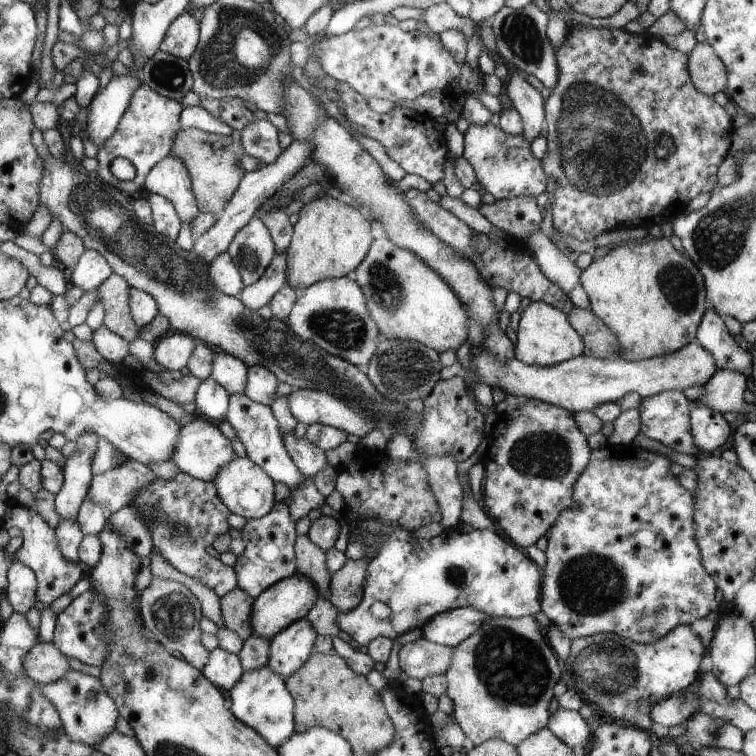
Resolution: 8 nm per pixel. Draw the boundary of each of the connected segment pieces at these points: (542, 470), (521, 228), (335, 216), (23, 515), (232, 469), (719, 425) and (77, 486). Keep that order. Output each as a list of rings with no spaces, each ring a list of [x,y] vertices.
[[[526,397],[522,404],[519,405],[519,408],[516,408],[513,412],[497,414],[488,441],[489,447],[484,454],[484,458],[481,460],[481,463],[484,465],[484,475],[486,476],[486,478],[484,478],[484,505],[482,508],[486,510],[487,516],[495,524],[498,524],[498,528],[506,534],[506,538],[510,541],[516,542],[521,548],[535,546],[536,540],[538,540],[540,536],[544,536],[550,528],[553,528],[556,525],[557,519],[560,517],[562,510],[571,507],[574,502],[573,486],[577,483],[577,479],[581,477],[582,470],[586,469],[586,464],[589,464],[589,459],[591,458],[591,449],[588,448],[586,435],[581,431],[581,428],[575,419],[574,412],[543,402],[540,399]]]
[[[532,196],[503,199],[490,205],[483,204],[478,210],[500,231],[523,240],[534,230],[540,229],[543,222],[536,197]]]
[[[331,196],[308,202],[298,214],[300,219],[294,226],[294,237],[290,247],[285,253],[287,285],[292,289],[304,291],[316,282],[325,279],[346,277],[349,272],[356,271],[365,261],[373,245],[371,236],[371,222],[363,211],[354,208],[342,197],[334,199]]]
[[[20,504],[12,506],[6,514],[5,530],[16,527],[22,533],[23,546],[14,554],[11,561],[17,559],[28,566],[37,577],[37,601],[42,606],[50,606],[59,597],[70,593],[81,579],[88,576],[88,569],[82,562],[70,563],[57,546],[56,531],[40,515]]]
[[[235,455],[231,462],[223,465],[218,470],[213,484],[225,506],[233,514],[244,517],[246,521],[266,517],[266,514],[269,514],[270,510],[273,510],[276,505],[274,502],[275,483],[273,479],[247,457],[239,458]]]
[[[691,402],[689,422],[691,436],[697,447],[696,455],[712,454],[719,447],[722,447],[722,444],[724,444],[724,442],[728,440],[728,436],[730,436],[731,424],[728,424],[728,422],[724,420],[724,417],[718,412],[712,411],[708,406],[703,406],[701,403]]]
[[[93,433],[83,434],[82,437],[76,440],[78,446],[74,445],[73,455],[66,458],[66,464],[63,467],[63,486],[55,495],[55,510],[62,521],[74,521],[87,498],[90,484],[94,477],[94,474],[92,474],[92,458],[97,452],[97,442],[99,439]]]

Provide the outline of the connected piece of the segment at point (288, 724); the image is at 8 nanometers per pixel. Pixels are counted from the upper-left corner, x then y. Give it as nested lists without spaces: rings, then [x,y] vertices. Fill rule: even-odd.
[[[268,666],[246,672],[230,690],[230,710],[245,726],[252,727],[274,749],[278,749],[295,734],[294,700],[286,689],[284,678]]]

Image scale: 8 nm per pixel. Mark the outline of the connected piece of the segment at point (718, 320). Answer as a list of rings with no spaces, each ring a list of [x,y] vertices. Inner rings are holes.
[[[712,309],[706,310],[697,330],[696,341],[712,357],[719,370],[740,372],[752,376],[753,358],[736,343],[724,320]]]

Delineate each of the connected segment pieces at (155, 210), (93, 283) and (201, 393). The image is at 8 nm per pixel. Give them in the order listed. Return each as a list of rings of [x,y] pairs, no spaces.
[[[155,193],[148,196],[149,206],[152,208],[152,228],[158,233],[171,240],[175,240],[180,232],[181,221],[174,206],[165,198]]]
[[[86,249],[77,264],[68,271],[69,286],[75,285],[84,293],[97,290],[113,274],[108,262],[93,249]]]
[[[208,378],[200,384],[194,403],[196,403],[197,415],[219,424],[225,420],[229,408],[229,395],[222,386],[212,378]]]

